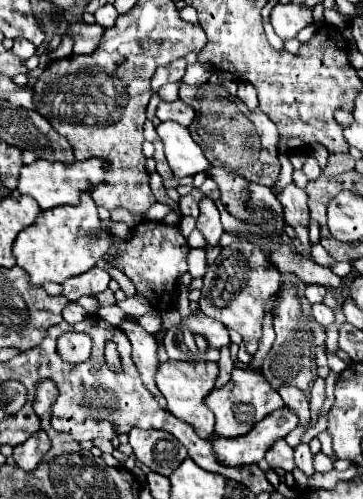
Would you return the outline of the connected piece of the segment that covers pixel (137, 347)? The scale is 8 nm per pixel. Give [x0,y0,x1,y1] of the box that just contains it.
[120,317,166,409]

